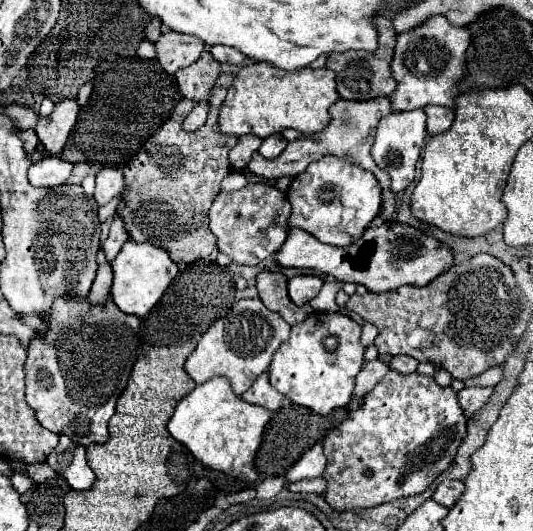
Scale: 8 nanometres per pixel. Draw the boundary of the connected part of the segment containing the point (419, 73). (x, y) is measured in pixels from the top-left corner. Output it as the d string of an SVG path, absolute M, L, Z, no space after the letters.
M443 16L427 20L425 24L407 34L399 34L391 64L391 74L397 82L395 92L389 96L393 110L415 110L425 108L427 104L441 104L453 108L455 102L451 90L465 70L467 40L469 30L451 26Z

